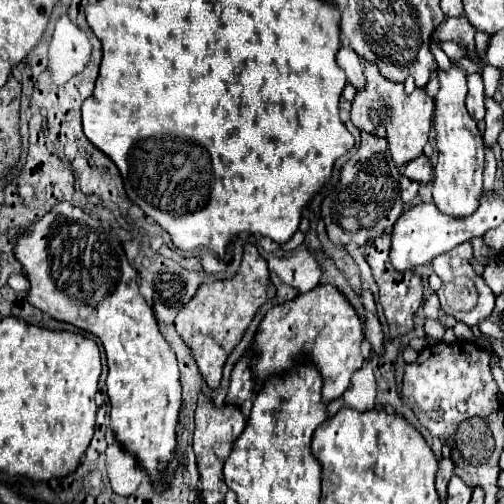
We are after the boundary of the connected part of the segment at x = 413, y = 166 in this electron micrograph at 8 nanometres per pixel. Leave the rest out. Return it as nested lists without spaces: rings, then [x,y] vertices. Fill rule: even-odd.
[[[424,154],[418,156],[416,160],[408,162],[402,172],[404,172],[410,180],[416,180],[416,182],[422,182],[422,184],[432,180],[432,164],[430,164],[430,160],[428,160]]]

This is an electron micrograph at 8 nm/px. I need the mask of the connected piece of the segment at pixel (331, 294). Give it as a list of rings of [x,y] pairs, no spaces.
[[[318,284],[312,288],[312,292],[304,292],[304,296],[298,294],[294,300],[268,310],[254,340],[256,356],[252,360],[252,370],[256,382],[264,382],[274,372],[280,374],[292,368],[296,356],[314,360],[324,378],[322,398],[324,402],[330,402],[344,394],[344,390],[350,386],[352,374],[362,366],[362,340],[362,322],[348,298],[332,284]]]

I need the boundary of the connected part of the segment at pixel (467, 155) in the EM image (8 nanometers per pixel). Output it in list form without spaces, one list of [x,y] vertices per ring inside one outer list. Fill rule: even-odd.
[[[448,68],[436,70],[440,90],[434,98],[434,132],[436,132],[436,150],[438,150],[438,164],[434,168],[434,182],[432,182],[432,196],[436,206],[450,216],[464,218],[470,216],[478,208],[478,200],[482,194],[482,172],[484,172],[484,148],[482,136],[478,132],[476,122],[468,114],[464,100],[468,94],[466,88],[466,74],[462,68]]]

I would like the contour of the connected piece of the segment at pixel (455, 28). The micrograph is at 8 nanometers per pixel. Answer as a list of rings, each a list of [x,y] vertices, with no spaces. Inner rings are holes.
[[[464,16],[460,18],[448,18],[444,24],[440,24],[436,30],[434,30],[434,38],[436,40],[450,40],[450,42],[456,42],[458,46],[466,48],[468,52],[474,52],[474,34],[476,30],[468,24],[468,20]]]

